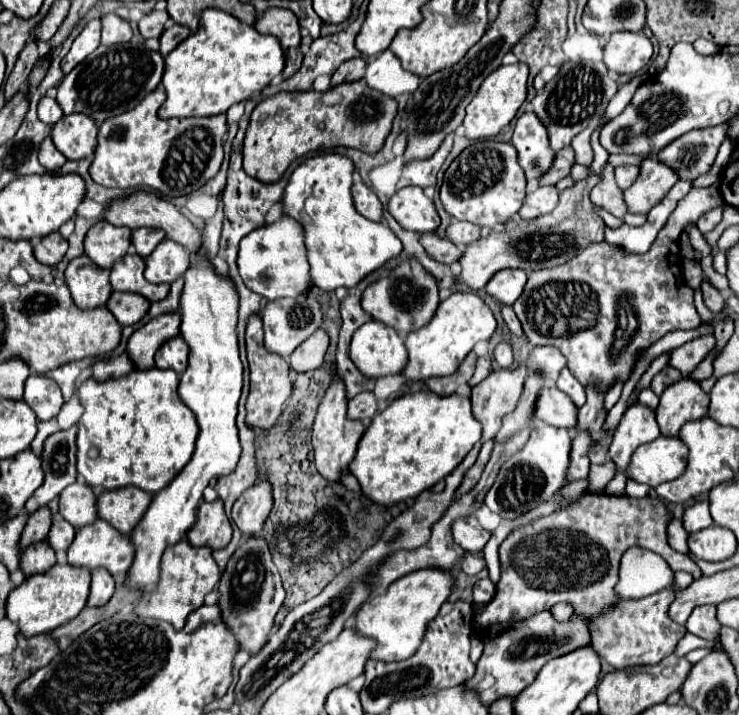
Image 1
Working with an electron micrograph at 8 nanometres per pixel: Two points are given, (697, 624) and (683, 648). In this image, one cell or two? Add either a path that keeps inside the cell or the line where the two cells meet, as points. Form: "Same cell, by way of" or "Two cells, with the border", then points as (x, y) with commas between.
Two cells, with the border (687, 631), (690, 632), (690, 634), (703, 638), (704, 640), (711, 641), (712, 644)

